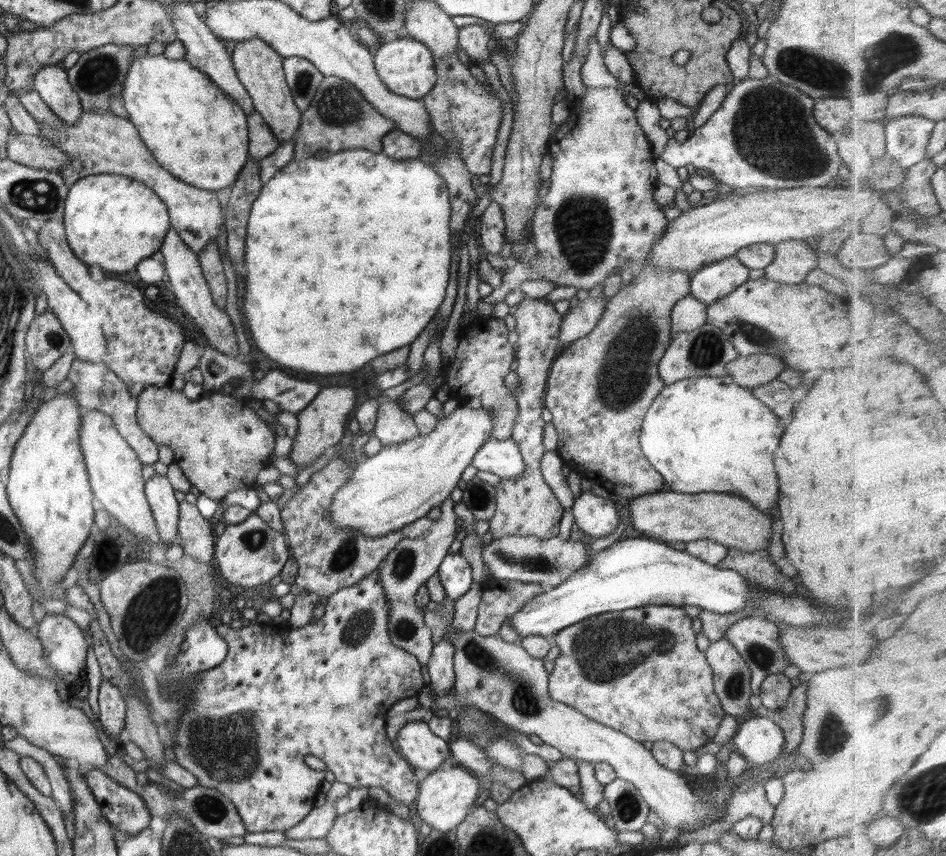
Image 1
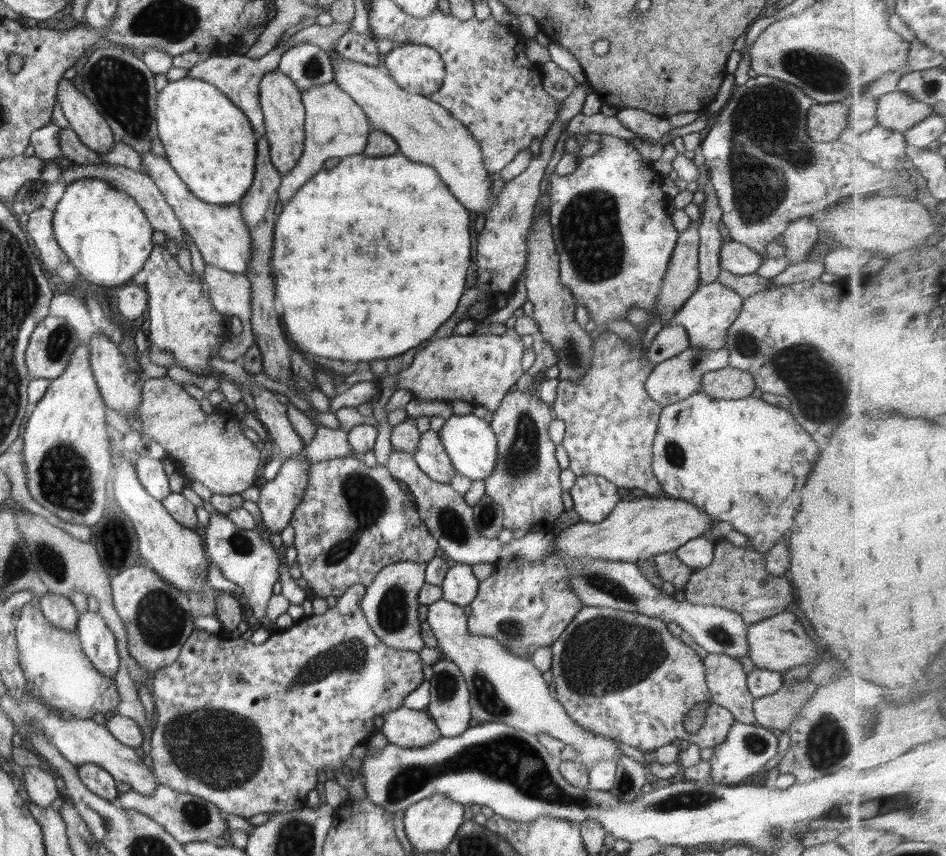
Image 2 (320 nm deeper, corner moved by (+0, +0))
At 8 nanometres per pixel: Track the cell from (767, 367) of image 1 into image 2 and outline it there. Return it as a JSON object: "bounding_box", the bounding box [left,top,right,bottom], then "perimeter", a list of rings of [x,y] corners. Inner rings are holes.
{"bounding_box":[700,365,756,399],"perimeter":[[[728,365],[703,374],[700,389],[712,398],[740,399],[752,395],[756,383],[749,372]]]}

